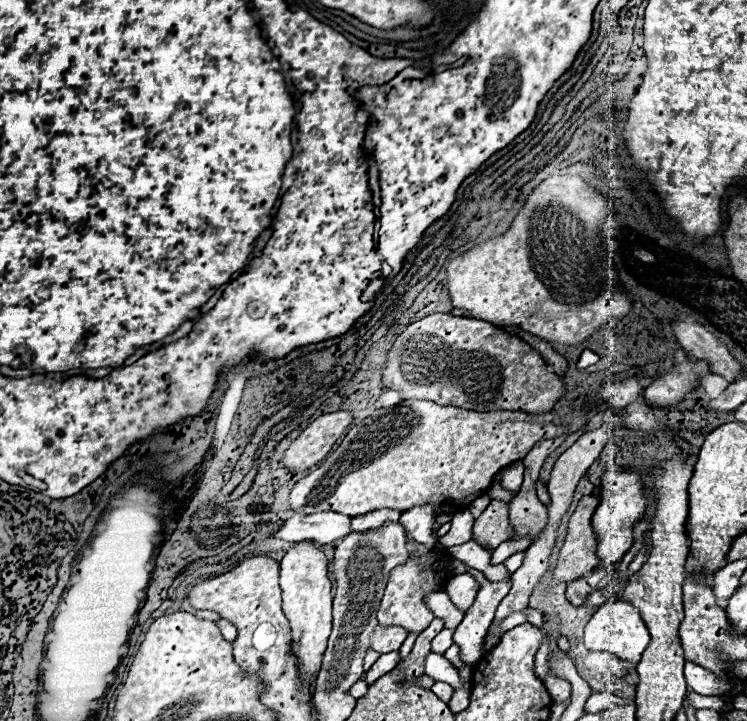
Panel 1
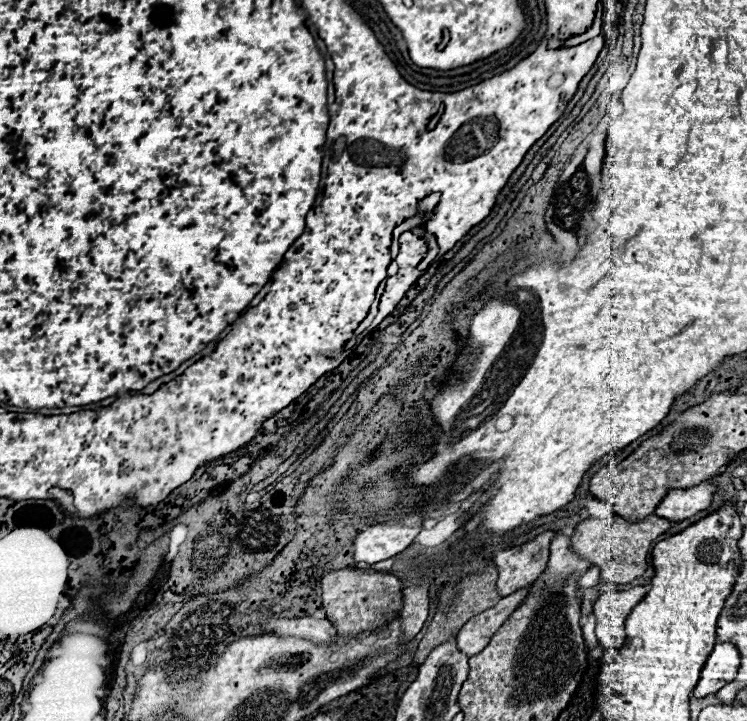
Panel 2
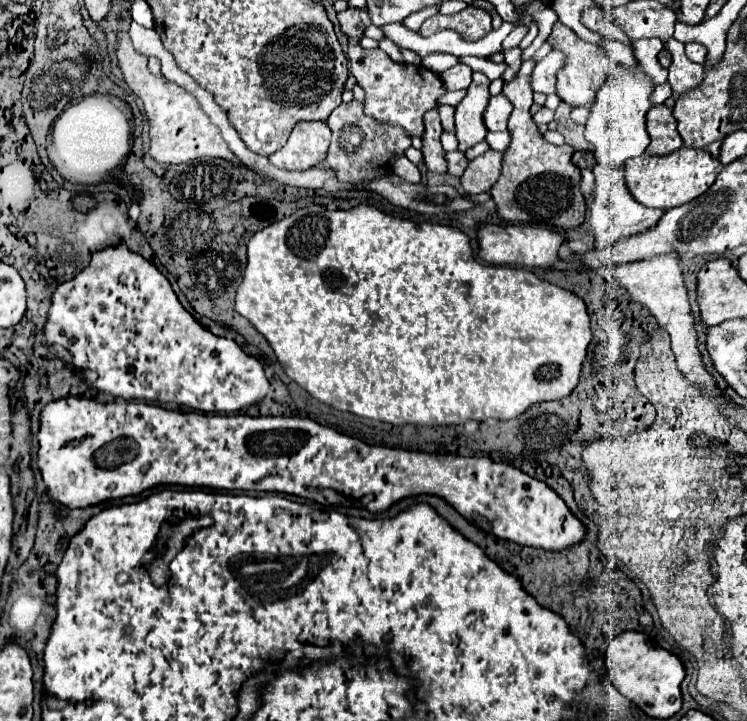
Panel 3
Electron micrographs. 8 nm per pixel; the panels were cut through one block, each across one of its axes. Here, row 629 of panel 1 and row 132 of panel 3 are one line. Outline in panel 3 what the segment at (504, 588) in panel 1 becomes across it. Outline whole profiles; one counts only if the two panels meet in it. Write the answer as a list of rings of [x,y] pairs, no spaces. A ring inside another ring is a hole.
[[[474,72],[466,98],[456,106],[456,138],[460,142],[458,148],[462,152],[482,142],[488,134],[482,116],[490,100],[488,86],[490,86],[488,77],[482,72]]]

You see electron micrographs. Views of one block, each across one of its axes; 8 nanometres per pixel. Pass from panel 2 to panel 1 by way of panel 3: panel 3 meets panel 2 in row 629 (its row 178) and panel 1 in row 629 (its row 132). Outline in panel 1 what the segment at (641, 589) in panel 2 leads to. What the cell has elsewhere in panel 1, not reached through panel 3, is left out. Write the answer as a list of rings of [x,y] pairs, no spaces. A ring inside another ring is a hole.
[[[610,600],[606,602],[592,618],[590,622],[586,624],[586,630],[584,630],[584,646],[592,652],[612,652],[616,654],[618,658],[626,660],[632,668],[638,664],[642,652],[646,650],[650,642],[650,634],[648,634],[648,628],[640,616],[640,612],[628,604],[628,602],[622,602],[622,600]]]

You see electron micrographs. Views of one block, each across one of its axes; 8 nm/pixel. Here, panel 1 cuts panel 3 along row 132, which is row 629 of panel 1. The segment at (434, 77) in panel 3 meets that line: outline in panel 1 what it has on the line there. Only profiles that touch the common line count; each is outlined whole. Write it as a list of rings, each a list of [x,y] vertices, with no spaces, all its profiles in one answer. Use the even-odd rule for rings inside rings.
[[[414,540],[408,542],[408,548],[418,548],[418,550],[416,552],[410,550],[408,562],[402,566],[396,566],[396,570],[392,570],[390,582],[386,586],[386,592],[384,592],[380,608],[378,608],[378,622],[384,626],[402,626],[402,628],[408,628],[408,632],[420,634],[424,628],[428,628],[428,624],[434,618],[432,612],[422,602],[424,592],[436,592],[440,588],[440,584],[446,584],[446,580],[450,576],[444,568],[446,566],[444,554],[428,550],[422,544],[416,544]]]

